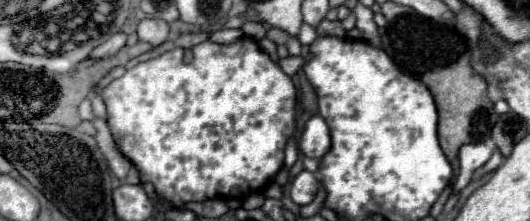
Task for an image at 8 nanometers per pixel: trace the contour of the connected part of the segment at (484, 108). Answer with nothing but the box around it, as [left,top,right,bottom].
[387,16,497,172]

